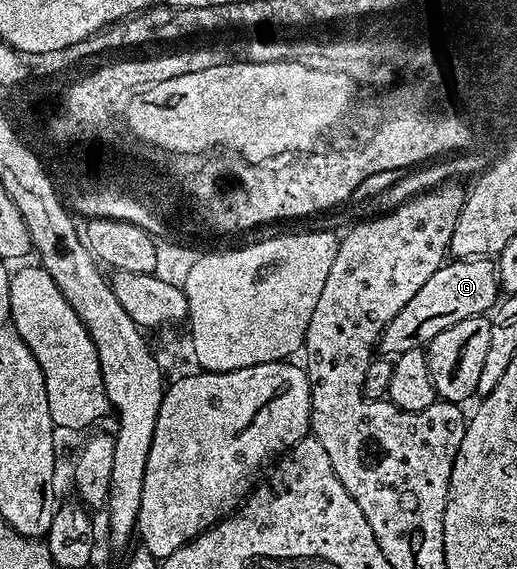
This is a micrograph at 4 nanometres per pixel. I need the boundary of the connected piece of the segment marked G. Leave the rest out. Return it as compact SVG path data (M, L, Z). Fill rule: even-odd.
M456 258L445 262L398 314L388 317L388 324L378 334L378 348L385 357L395 358L406 350L423 349L446 326L462 318L483 316L497 303L498 268L488 258ZM489 307L489 308L488 308ZM488 308L488 309L487 309Z

